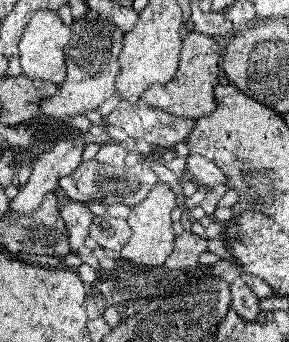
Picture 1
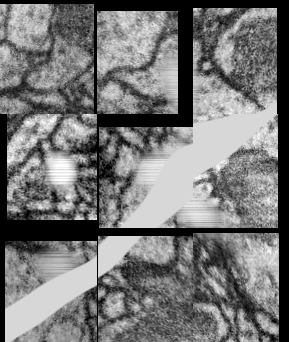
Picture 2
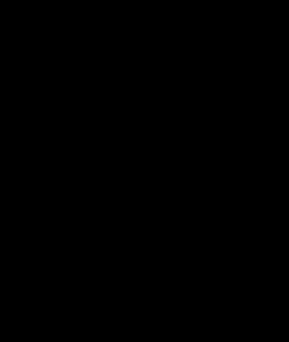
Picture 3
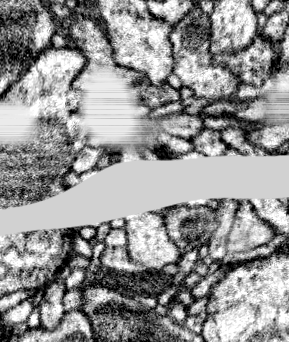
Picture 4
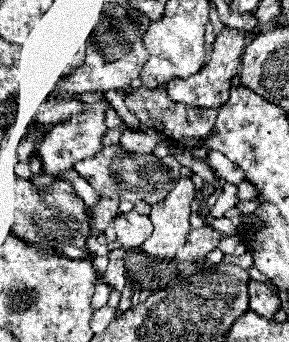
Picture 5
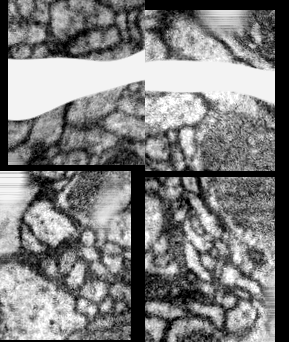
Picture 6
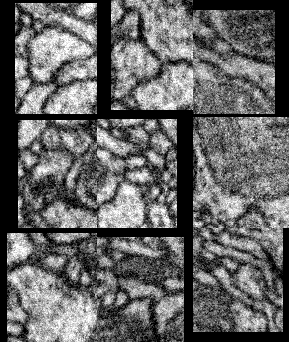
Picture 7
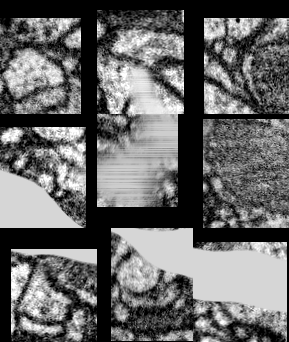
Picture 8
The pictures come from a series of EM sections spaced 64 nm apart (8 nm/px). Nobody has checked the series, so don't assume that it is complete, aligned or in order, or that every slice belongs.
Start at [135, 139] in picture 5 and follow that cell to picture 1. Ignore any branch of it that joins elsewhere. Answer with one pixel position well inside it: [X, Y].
[114, 154]

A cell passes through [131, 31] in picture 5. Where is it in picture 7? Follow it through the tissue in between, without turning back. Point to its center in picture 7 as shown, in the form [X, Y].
[74, 103]

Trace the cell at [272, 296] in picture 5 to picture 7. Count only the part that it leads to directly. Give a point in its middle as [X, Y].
[249, 281]

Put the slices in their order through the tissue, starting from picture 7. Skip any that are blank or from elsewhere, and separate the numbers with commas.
7, 6, 8, 4, 2, 1, 5

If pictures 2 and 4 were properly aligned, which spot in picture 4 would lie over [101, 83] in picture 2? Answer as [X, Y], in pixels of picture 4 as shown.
[152, 81]

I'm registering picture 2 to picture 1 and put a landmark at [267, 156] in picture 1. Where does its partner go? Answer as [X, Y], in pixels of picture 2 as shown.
[258, 159]

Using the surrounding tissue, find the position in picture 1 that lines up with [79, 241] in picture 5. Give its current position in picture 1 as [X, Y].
[63, 251]

